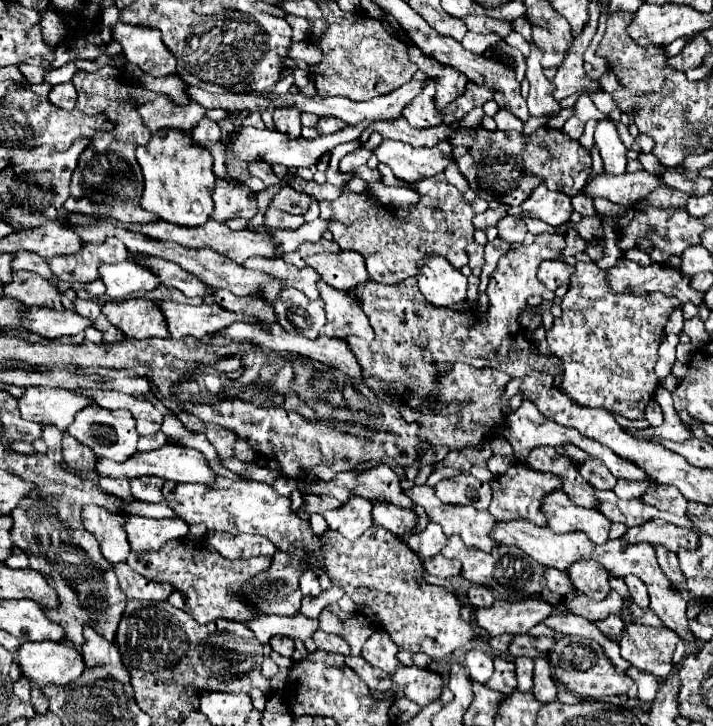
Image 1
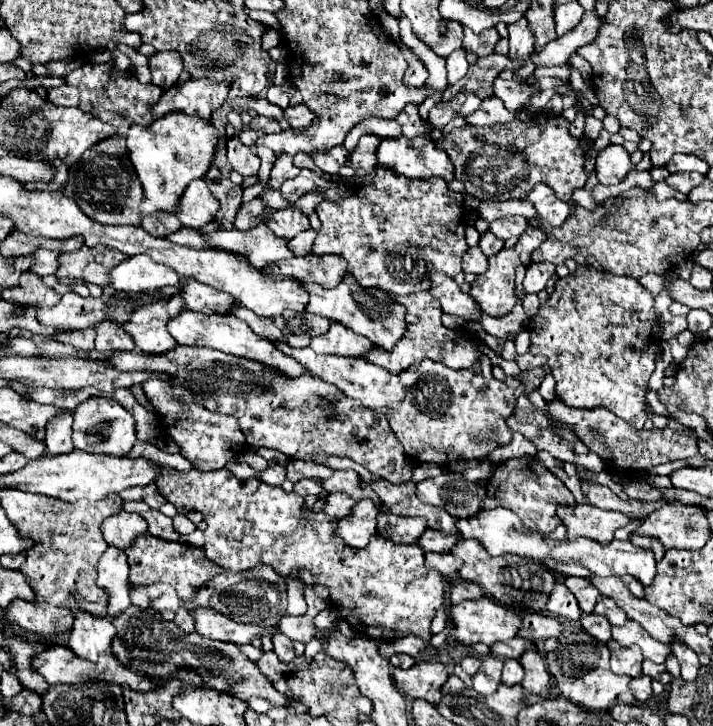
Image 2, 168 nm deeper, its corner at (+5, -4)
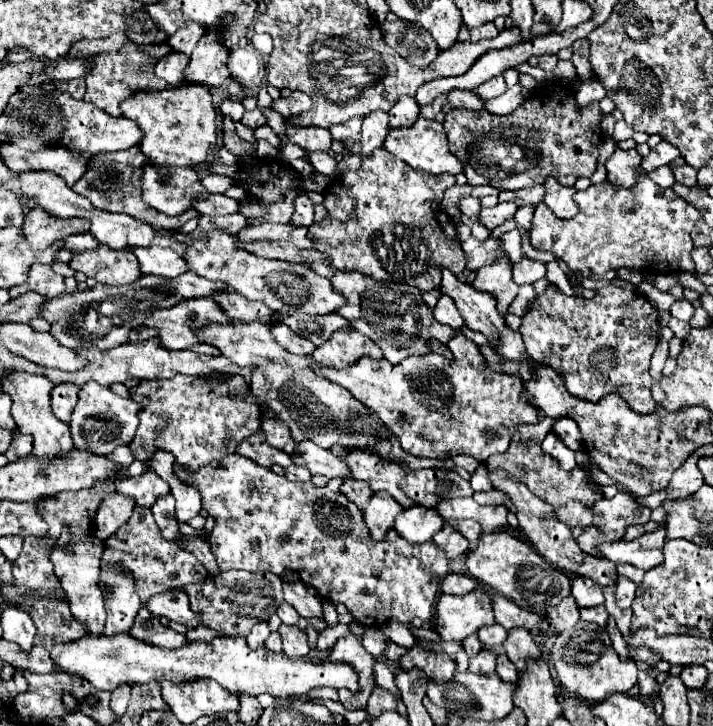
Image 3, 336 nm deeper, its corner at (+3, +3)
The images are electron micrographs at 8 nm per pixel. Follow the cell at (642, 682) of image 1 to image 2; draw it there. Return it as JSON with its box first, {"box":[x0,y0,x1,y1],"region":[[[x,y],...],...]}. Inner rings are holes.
{"box":[608,641,642,677],"region":[[[610,641],[608,649],[610,649],[612,671],[626,673],[630,677],[642,675],[642,653],[638,651],[638,647],[622,647],[620,643]]]}

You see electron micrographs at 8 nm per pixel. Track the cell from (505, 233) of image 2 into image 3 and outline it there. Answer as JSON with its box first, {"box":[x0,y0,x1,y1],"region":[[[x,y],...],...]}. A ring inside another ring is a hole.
{"box":[478,202,518,230],"region":[[[500,202],[492,208],[482,208],[478,218],[480,218],[480,224],[484,224],[488,230],[494,230],[496,226],[500,226],[506,218],[514,216],[518,210],[516,204],[510,204],[510,202]]]}

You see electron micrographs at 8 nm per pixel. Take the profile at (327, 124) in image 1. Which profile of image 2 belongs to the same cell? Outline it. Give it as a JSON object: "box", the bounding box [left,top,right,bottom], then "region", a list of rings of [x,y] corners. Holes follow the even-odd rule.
{"box":[284,103,312,129],"region":[[[300,103],[296,107],[288,107],[284,113],[286,113],[286,121],[294,129],[308,129],[312,125],[312,113],[304,103]]]}

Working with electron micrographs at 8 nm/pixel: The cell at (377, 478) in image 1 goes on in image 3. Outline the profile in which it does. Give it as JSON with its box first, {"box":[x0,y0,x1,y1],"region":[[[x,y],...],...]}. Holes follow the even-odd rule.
{"box":[290,440,350,478],"region":[[[310,440],[298,442],[290,458],[294,464],[306,466],[312,474],[322,474],[326,478],[348,478],[350,476],[346,464],[340,458],[336,458],[330,450],[318,448]]]}

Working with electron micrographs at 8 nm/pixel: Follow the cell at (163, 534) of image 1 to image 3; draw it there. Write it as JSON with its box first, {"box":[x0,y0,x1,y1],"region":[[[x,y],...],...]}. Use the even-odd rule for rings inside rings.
{"box":[94,492,136,542],"region":[[[112,492],[112,496],[104,496],[100,508],[94,516],[94,534],[100,542],[104,542],[110,534],[114,534],[134,512],[136,502],[128,496],[120,496]]]}

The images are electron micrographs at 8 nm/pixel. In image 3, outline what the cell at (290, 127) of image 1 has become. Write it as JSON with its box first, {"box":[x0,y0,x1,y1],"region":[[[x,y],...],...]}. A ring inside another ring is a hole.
{"box":[240,108,266,128],"region":[[[256,108],[256,110],[252,110],[252,112],[244,112],[244,116],[242,116],[240,122],[246,124],[246,126],[250,126],[250,128],[258,128],[258,126],[266,124],[266,118],[264,118],[264,114]]]}

